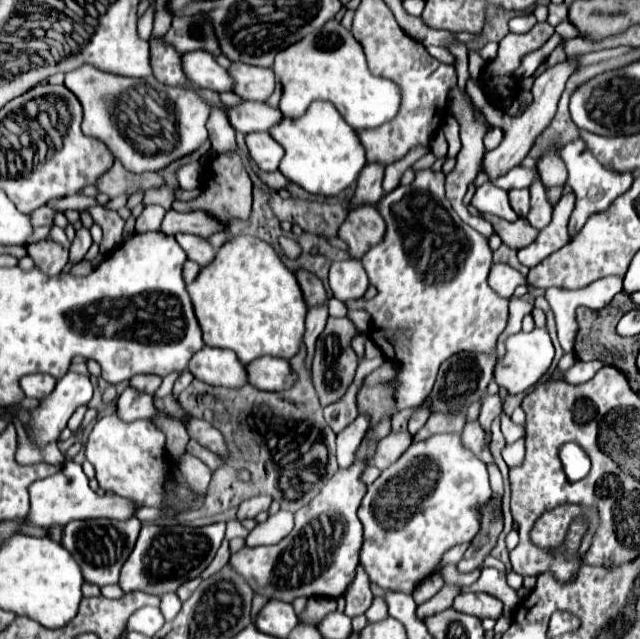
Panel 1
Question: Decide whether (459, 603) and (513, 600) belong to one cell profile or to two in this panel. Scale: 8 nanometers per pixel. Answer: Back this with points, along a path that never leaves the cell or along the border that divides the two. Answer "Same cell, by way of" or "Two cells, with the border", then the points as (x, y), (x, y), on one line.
Two cells, with the border (465, 590), (468, 592), (475, 593), (489, 593), (489, 595), (492, 595), (493, 597), (500, 599), (504, 605), (502, 610), (502, 616)

